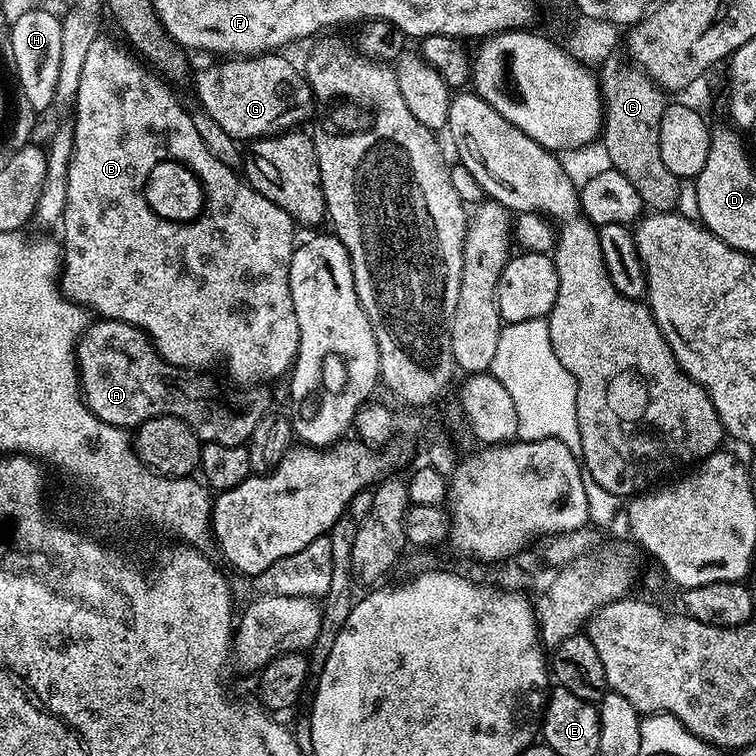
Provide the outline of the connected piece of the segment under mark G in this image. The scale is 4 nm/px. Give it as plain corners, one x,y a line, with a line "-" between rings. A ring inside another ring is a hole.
261,54
243,58
230,58
204,67
193,75
192,83
198,96
197,103
209,114
214,122
225,130
237,142
248,142
261,136
275,136
281,132
295,129
304,119
314,112
312,88
305,73
292,64
280,64
276,68
277,57
272,54

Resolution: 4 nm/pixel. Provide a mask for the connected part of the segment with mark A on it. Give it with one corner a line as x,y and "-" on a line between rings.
93,319
76,344
76,366
80,369
80,391
84,405
98,418
102,418
102,422
110,422
125,430
135,429
150,418
173,416
186,421
202,442
222,446
244,446
247,445
250,434
254,434
254,426
258,426
258,422
269,411
270,392
267,387
252,386
247,390
236,390
240,392
232,392
227,396
223,386
215,384
208,377
211,375
197,374
195,371
167,364
156,353
148,335
142,329
126,322

